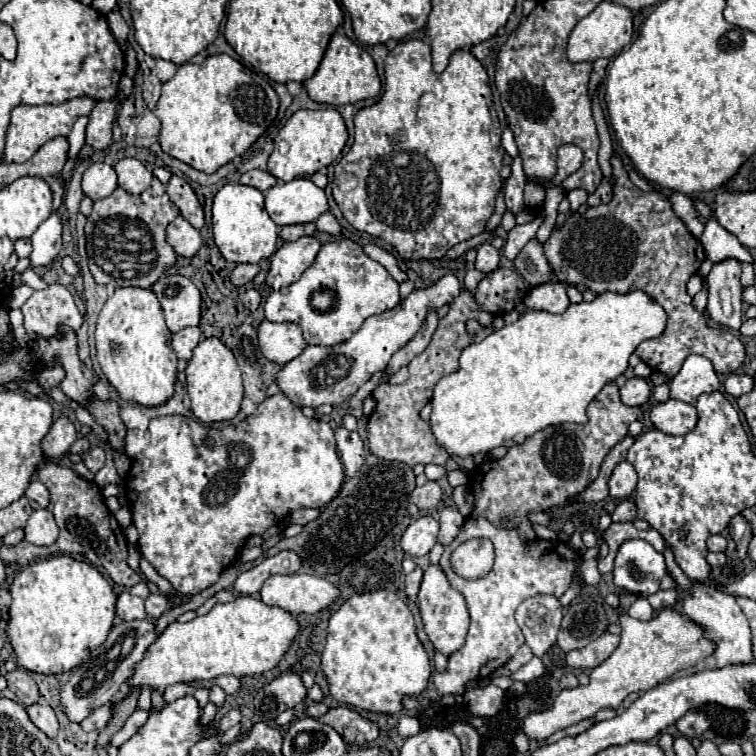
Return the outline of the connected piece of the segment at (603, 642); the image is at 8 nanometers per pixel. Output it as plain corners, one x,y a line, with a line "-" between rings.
604,633
598,639
594,639
592,643
588,643
584,649
576,649
570,651
566,655
566,663
572,669
594,669
598,667
598,663
604,663
612,651
618,647
620,637
612,635
612,633

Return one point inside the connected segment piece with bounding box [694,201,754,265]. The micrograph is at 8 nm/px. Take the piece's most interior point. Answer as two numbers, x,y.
719,244

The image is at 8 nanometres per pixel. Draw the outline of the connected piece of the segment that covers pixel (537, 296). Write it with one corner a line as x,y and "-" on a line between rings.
544,283
542,287
532,287
524,299
528,309
542,309
548,313
564,313
570,305
562,283

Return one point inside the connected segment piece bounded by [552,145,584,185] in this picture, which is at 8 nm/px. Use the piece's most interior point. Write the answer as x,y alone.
569,156

